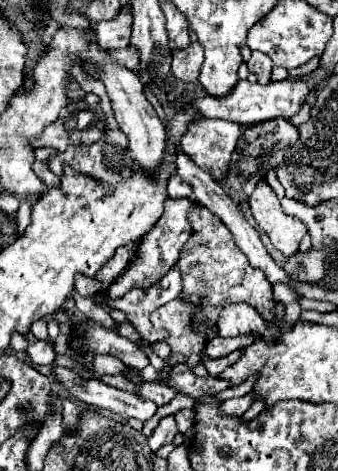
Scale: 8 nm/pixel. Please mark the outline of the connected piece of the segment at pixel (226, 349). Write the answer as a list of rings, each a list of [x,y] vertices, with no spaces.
[[[241,335],[241,339],[223,339],[223,337],[213,337],[213,339],[209,339],[209,343],[207,343],[207,347],[205,347],[205,355],[209,355],[209,357],[213,357],[213,359],[219,359],[219,357],[225,357],[225,355],[229,355],[231,351],[235,351],[235,349],[245,349],[249,343],[253,343],[255,339],[253,339],[253,335]]]

